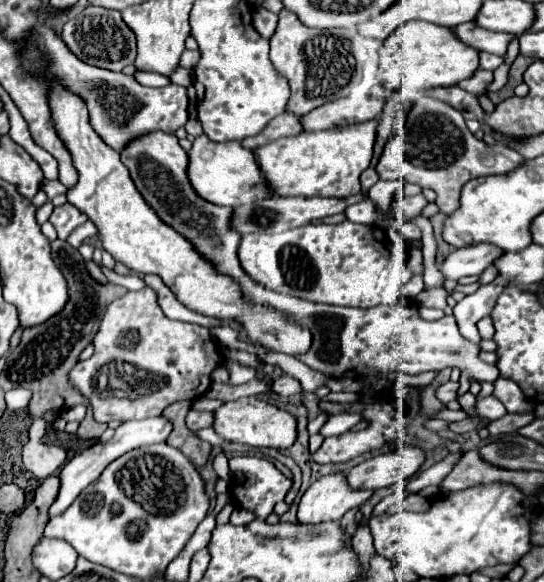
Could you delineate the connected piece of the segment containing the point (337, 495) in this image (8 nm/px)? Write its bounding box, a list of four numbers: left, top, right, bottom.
[298,472,372,524]

